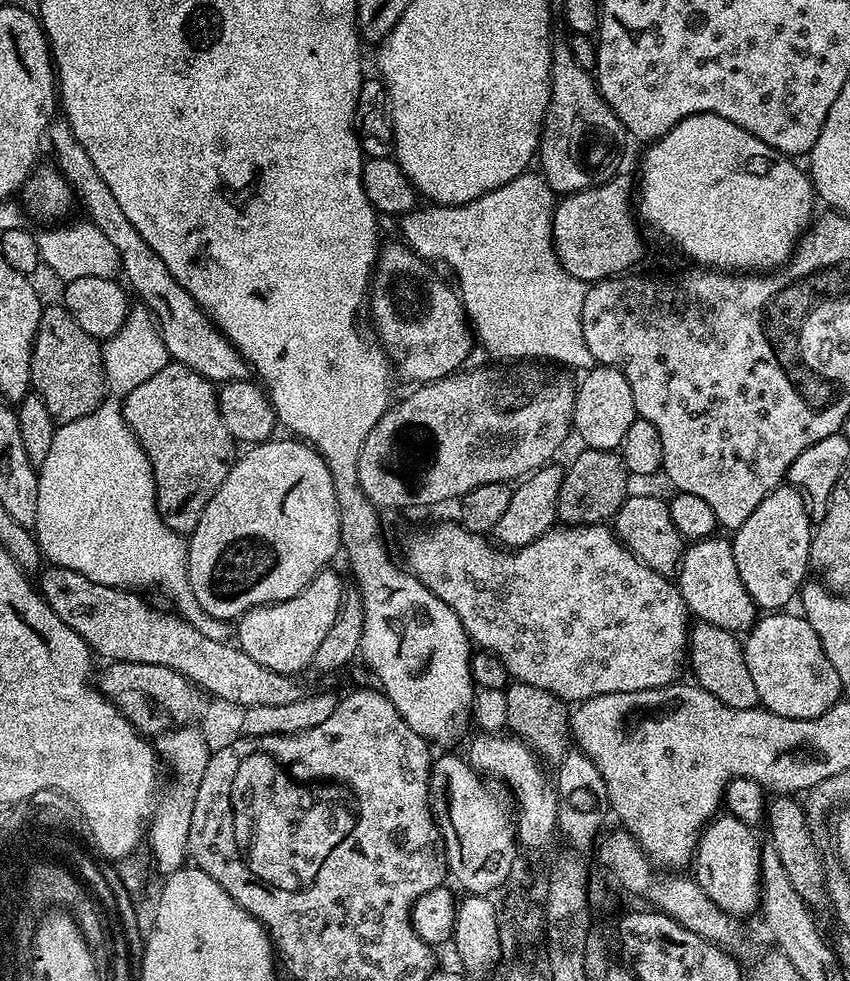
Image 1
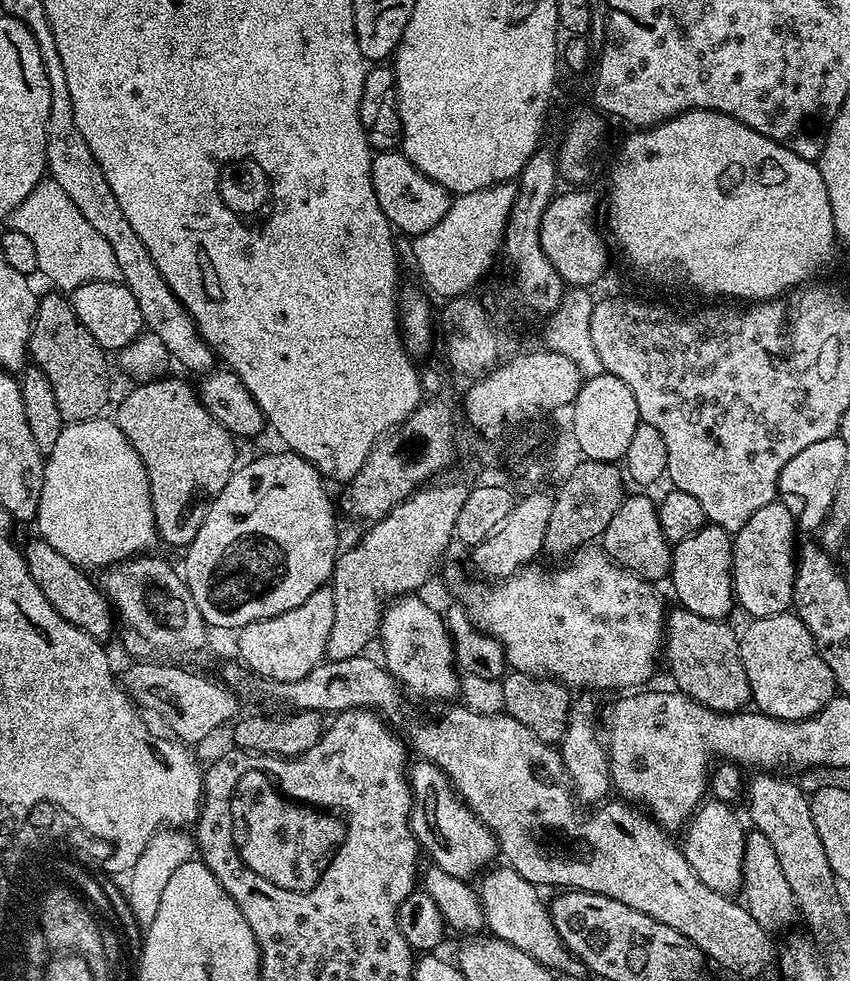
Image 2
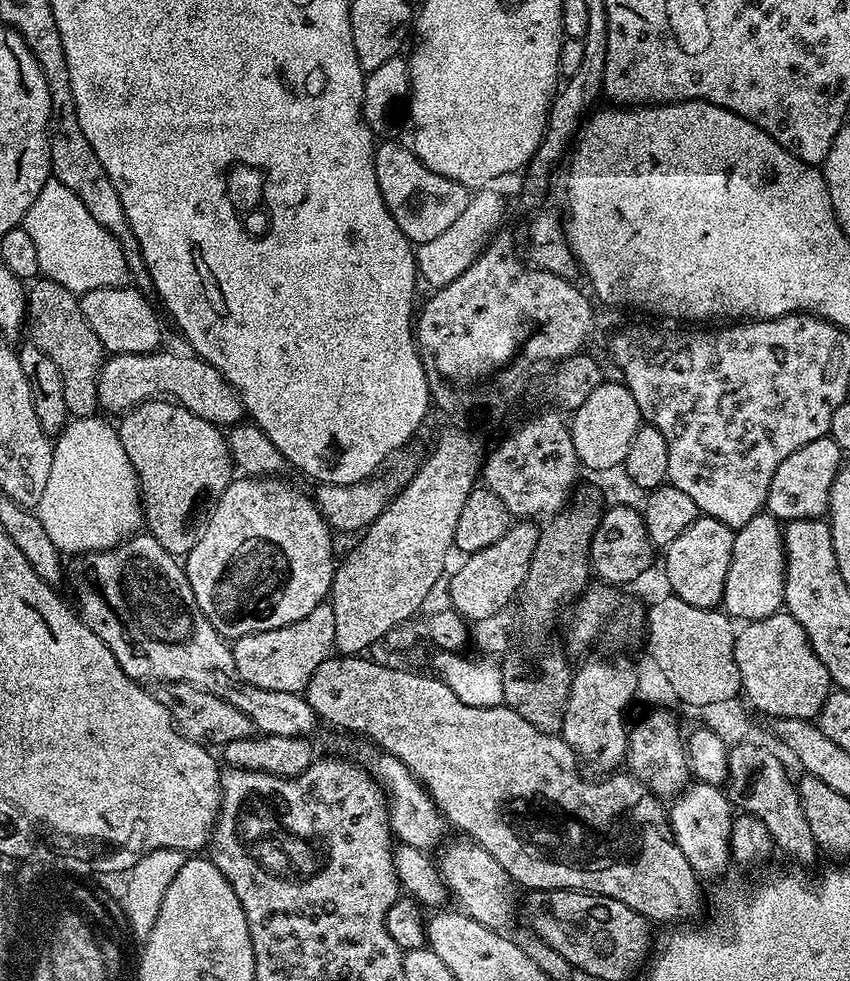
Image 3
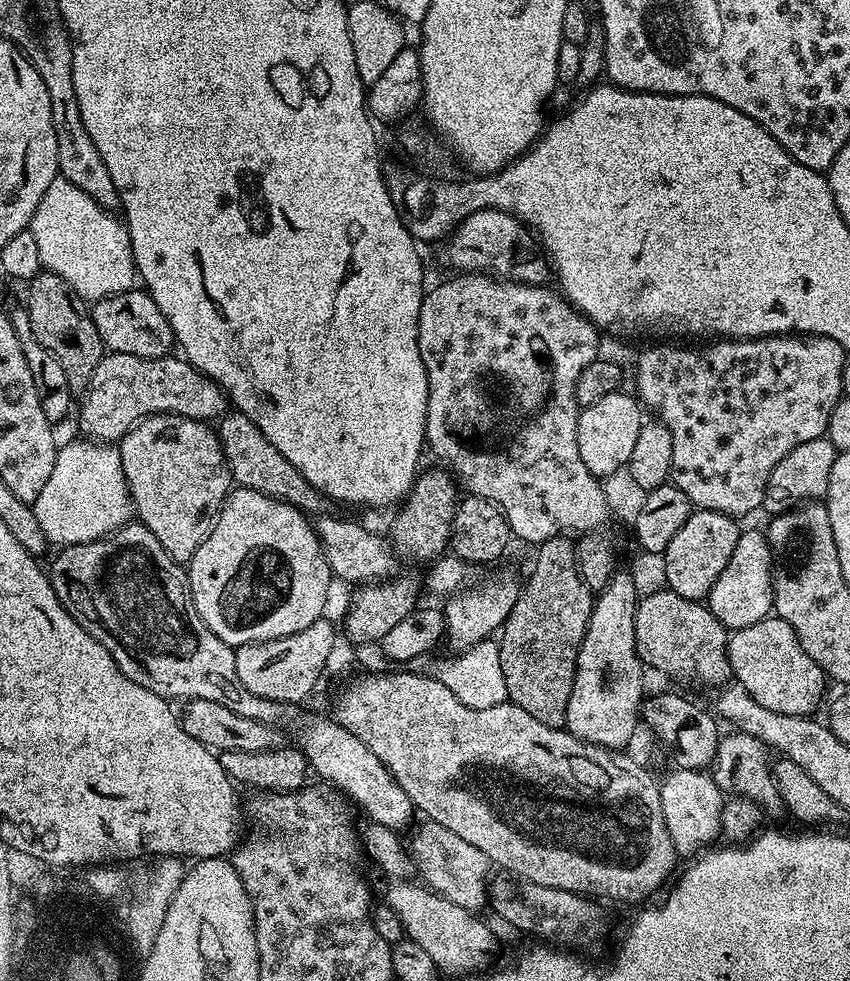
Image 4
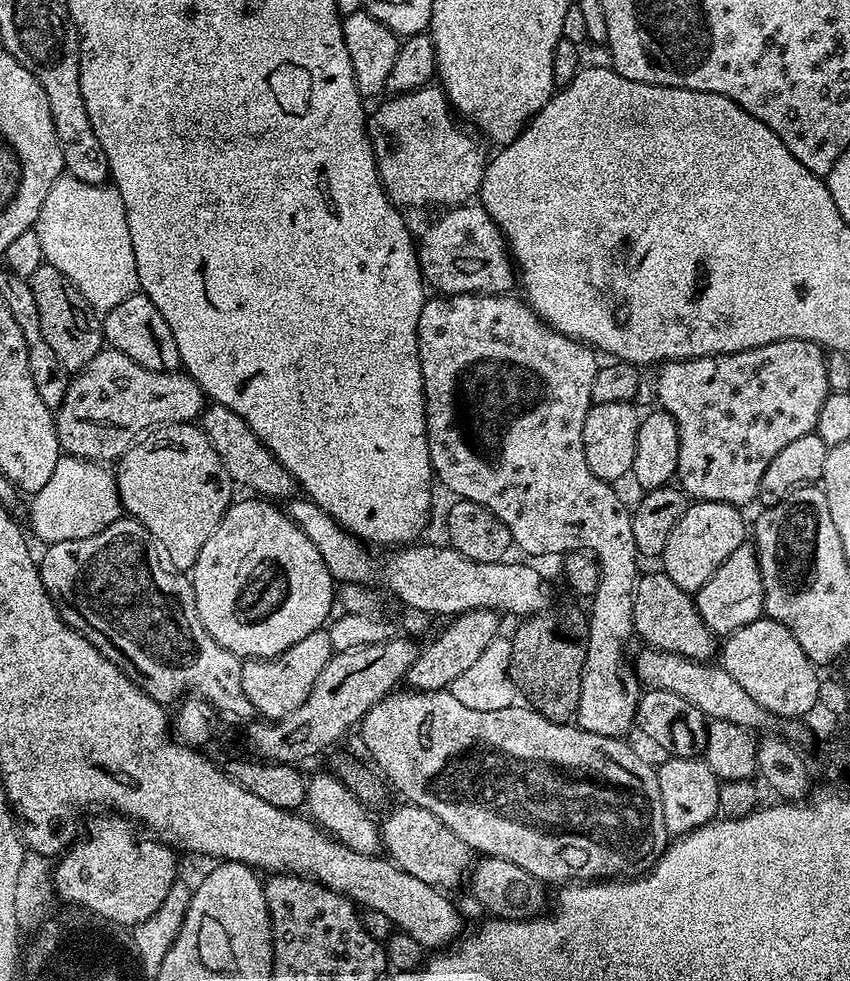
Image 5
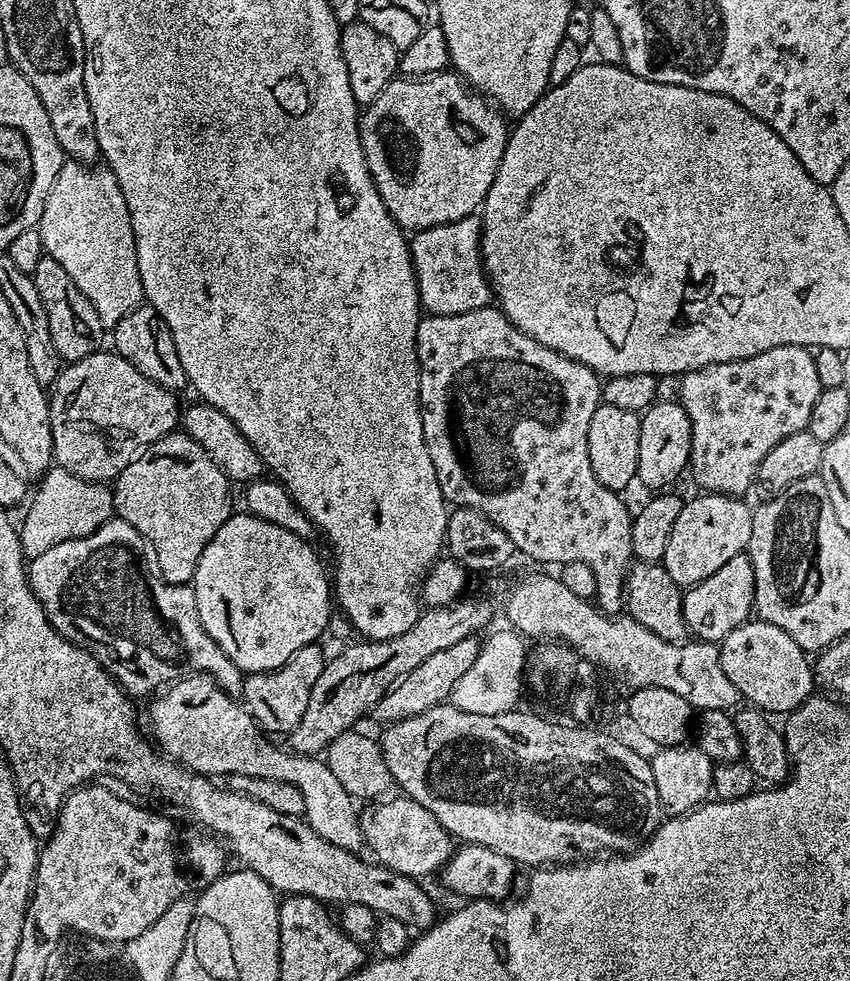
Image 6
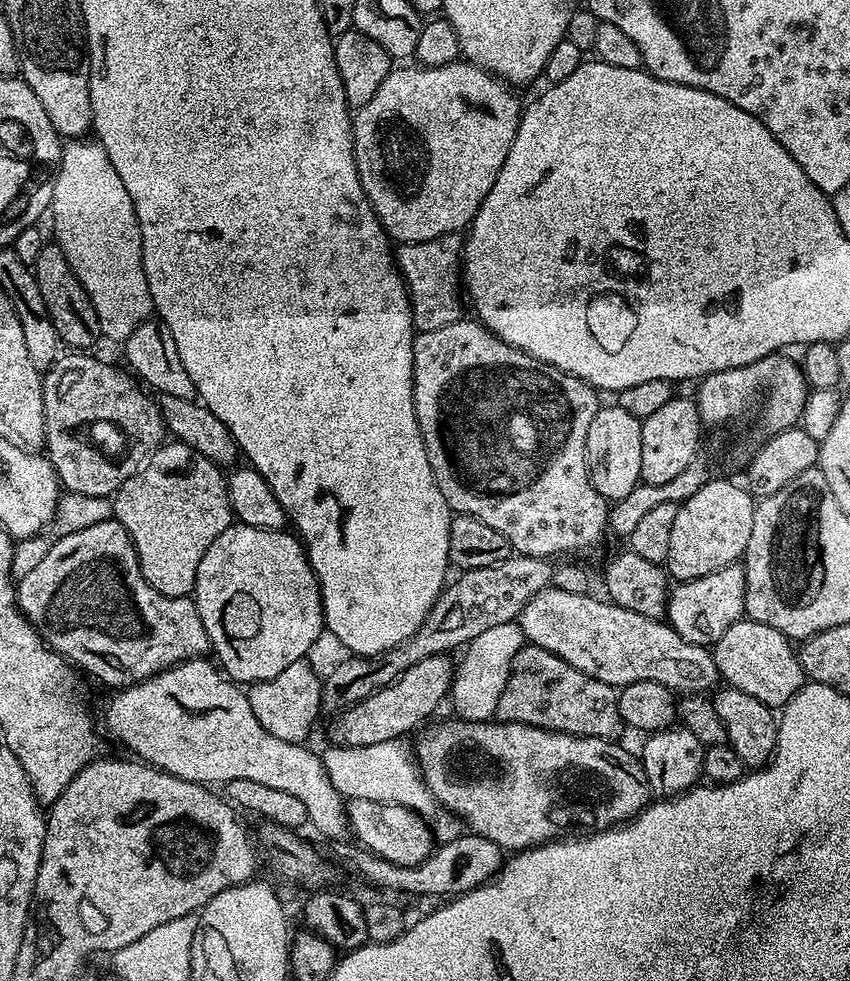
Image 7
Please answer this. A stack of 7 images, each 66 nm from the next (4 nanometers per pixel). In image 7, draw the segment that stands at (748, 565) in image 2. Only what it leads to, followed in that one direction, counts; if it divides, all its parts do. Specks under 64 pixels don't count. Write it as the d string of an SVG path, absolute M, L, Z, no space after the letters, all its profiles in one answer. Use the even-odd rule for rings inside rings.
M737 562L722 570L714 570L714 574L677 583L675 587L668 594L666 620L679 636L686 638L686 642L714 646L724 631L745 615L746 574L743 563Z

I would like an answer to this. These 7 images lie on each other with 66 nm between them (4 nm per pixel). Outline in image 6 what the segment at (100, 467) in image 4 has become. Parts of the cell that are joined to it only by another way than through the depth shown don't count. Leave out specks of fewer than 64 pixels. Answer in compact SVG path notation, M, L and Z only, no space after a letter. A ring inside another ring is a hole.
M51 467L39 481L40 489L32 496L32 505L19 525L20 545L25 557L31 558L74 538L82 538L113 519L112 488L95 480L75 476L64 468Z

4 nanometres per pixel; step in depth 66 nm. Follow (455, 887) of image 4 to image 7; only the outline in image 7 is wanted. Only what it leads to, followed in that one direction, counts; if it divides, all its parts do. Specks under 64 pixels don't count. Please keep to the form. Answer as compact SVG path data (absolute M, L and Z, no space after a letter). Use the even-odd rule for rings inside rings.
M354 798L348 800L348 826L351 835L356 835L355 843L361 849L386 858L395 865L419 865L436 847L429 824L417 812L400 804L384 804L370 802L370 798Z

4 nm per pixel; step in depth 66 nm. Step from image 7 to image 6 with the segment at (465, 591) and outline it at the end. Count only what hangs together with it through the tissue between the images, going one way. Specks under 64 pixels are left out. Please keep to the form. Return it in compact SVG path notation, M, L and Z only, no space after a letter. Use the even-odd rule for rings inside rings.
M465 594L453 604L444 604L441 608L428 608L421 611L420 617L398 638L389 640L365 639L364 644L352 644L344 648L336 657L329 659L324 665L322 674L318 674L318 682L314 682L314 690L310 690L310 706L302 720L287 733L286 744L291 751L301 756L316 756L323 753L329 744L344 732L353 731L364 715L371 713L376 703L385 696L414 666L426 662L438 650L446 650L446 646L454 646L468 636L479 633L479 628L489 627L488 619L492 616L492 608L480 596Z

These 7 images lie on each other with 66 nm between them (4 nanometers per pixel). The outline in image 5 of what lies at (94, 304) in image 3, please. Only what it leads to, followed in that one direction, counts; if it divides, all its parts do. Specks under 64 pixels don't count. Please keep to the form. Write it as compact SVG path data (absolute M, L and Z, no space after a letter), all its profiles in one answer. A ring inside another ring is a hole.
M137 294L126 298L126 302L120 302L103 313L102 323L105 341L126 354L138 366L159 372L175 372L181 367L178 342L174 342L174 334L170 334L170 326L166 318L162 318L162 310L158 310L158 306L154 306L148 296Z

